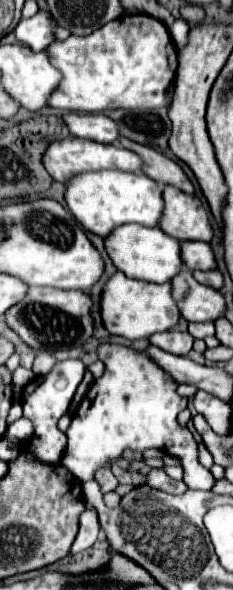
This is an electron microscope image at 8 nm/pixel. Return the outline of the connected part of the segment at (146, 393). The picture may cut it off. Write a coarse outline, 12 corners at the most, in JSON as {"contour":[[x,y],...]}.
{"contour":[[104,342],[104,374],[66,430],[82,482],[124,450],[176,456],[214,476],[176,416],[188,406],[146,352]]}

